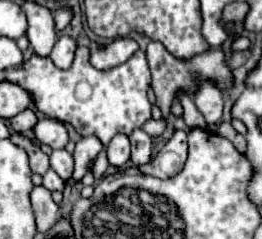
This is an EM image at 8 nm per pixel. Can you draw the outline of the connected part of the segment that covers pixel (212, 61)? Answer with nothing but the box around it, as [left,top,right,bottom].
[148,42,234,116]

